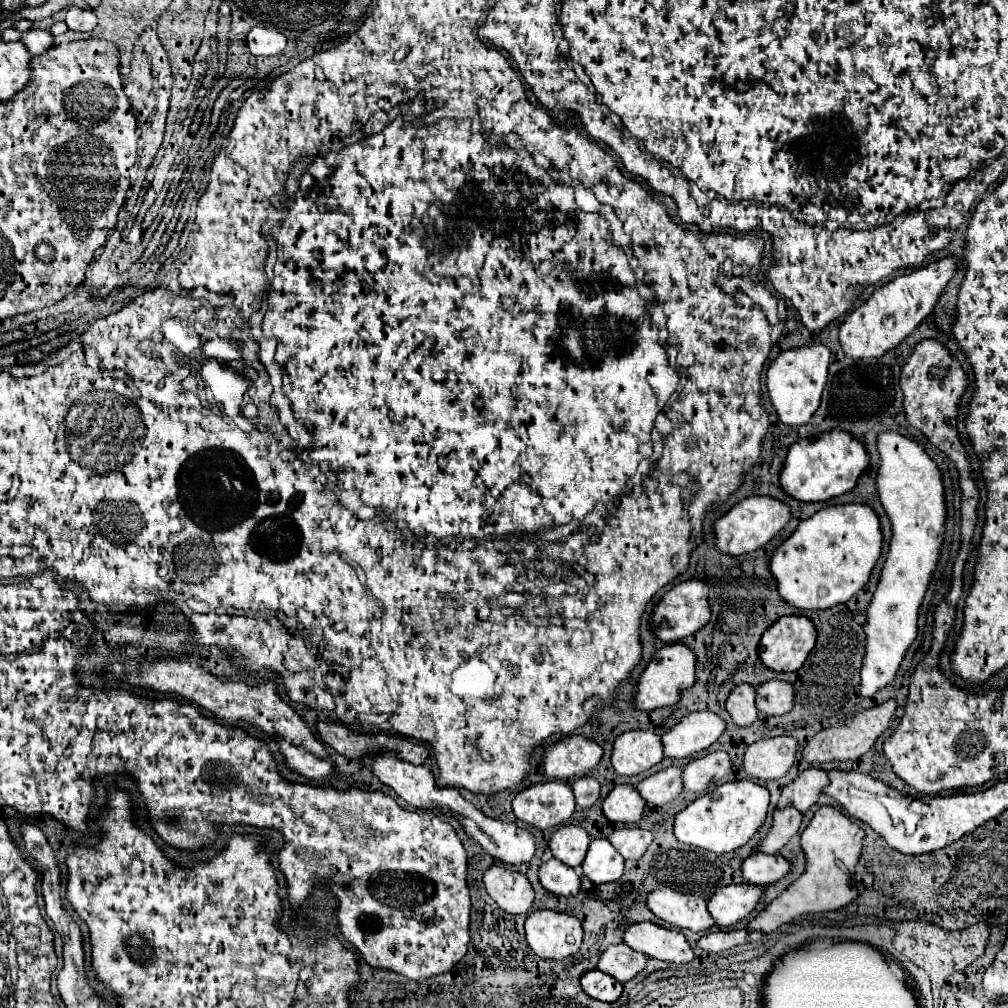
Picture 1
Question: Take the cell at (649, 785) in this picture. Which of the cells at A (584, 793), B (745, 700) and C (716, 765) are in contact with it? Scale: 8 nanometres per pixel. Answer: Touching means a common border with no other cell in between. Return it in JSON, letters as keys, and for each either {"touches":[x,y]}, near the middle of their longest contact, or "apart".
{"A":"apart","B":"apart","C":{"touches":[682,778]}}

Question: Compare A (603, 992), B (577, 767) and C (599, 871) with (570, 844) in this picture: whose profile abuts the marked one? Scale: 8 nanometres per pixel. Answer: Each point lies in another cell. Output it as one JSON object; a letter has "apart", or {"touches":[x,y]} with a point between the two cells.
{"A":"apart","B":"apart","C":{"touches":[585,854]}}

